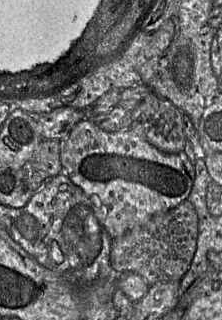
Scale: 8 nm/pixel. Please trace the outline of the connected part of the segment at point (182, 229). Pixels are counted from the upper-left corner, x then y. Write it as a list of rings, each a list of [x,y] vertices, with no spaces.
[[[185,200],[175,208],[154,215],[112,240],[110,264],[116,275],[123,272],[139,274],[149,287],[159,282],[180,282],[196,252],[197,237],[198,216],[193,204]]]

